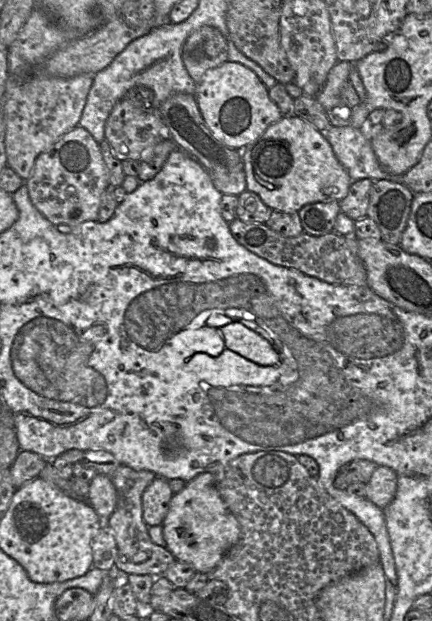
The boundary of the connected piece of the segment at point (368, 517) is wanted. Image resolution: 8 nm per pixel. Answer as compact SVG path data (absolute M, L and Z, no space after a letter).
M326 486L324 490L344 508L353 513L374 536L384 574L396 587L397 573L383 510L365 497L335 496L328 491Z

